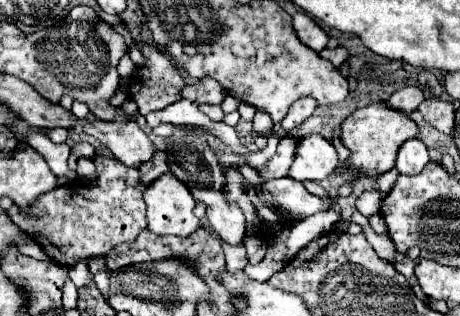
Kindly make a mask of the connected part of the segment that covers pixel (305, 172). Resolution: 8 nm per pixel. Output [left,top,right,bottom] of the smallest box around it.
[289,134,337,182]

